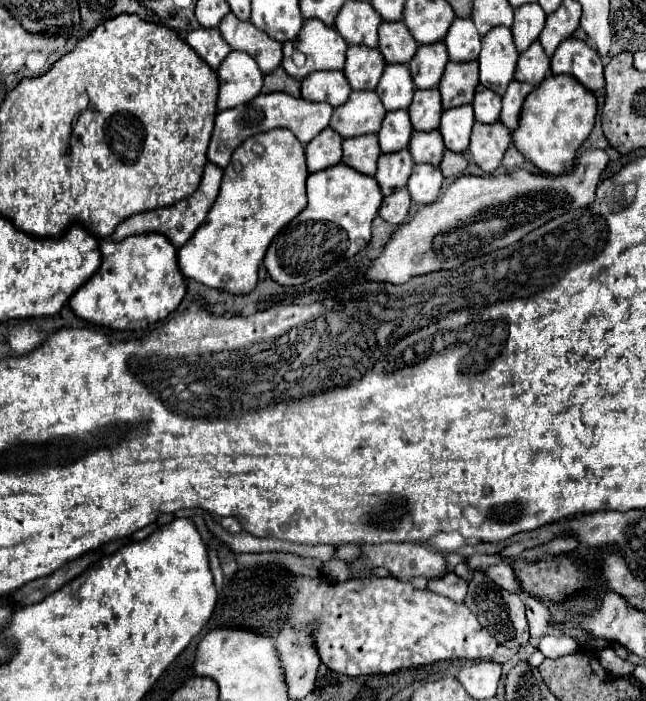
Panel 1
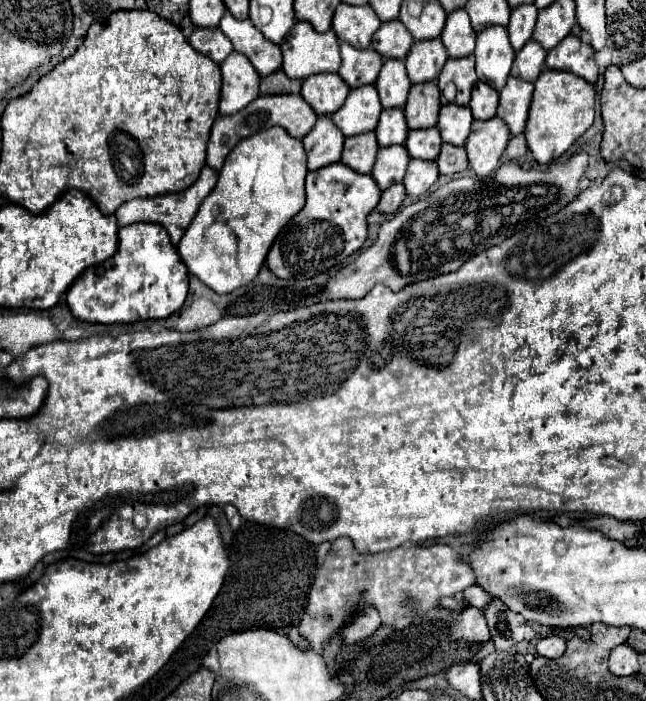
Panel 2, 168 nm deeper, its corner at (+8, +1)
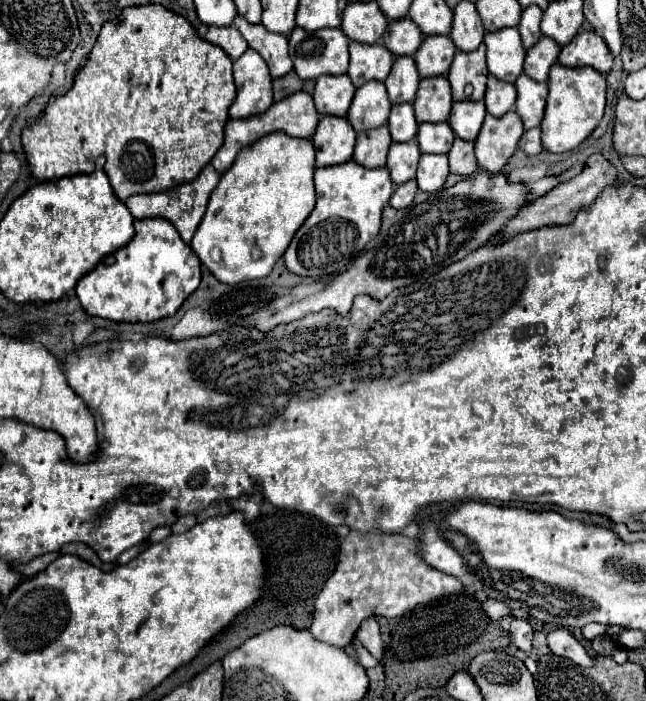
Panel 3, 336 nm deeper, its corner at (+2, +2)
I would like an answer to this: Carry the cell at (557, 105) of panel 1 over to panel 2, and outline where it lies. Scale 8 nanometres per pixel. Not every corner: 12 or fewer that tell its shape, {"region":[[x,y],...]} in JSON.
{"region":[[564,70],[534,82],[526,140],[538,164],[594,122],[596,92]]}

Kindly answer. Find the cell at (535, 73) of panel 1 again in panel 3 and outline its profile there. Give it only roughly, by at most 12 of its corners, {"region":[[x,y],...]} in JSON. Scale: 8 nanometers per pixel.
{"region":[[540,37],[526,51],[524,73],[546,81],[560,45]]}

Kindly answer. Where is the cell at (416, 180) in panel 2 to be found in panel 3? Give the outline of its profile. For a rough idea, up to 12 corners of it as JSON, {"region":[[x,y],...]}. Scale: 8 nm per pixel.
{"region":[[422,155],[416,183],[438,191],[446,183],[448,157]]}

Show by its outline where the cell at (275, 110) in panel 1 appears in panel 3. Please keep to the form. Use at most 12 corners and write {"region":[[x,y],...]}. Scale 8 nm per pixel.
{"region":[[302,91],[248,119],[228,119],[212,159],[226,173],[240,149],[272,131],[310,139],[320,115]]}

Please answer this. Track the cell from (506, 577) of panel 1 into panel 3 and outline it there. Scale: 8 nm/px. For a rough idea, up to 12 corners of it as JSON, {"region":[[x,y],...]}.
{"region":[[350,531],[310,633],[344,649],[364,619],[456,595],[416,537]]}

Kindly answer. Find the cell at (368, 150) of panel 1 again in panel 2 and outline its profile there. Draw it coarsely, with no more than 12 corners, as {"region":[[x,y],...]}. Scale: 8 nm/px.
{"region":[[374,132],[346,138],[342,164],[370,174],[378,154]]}

